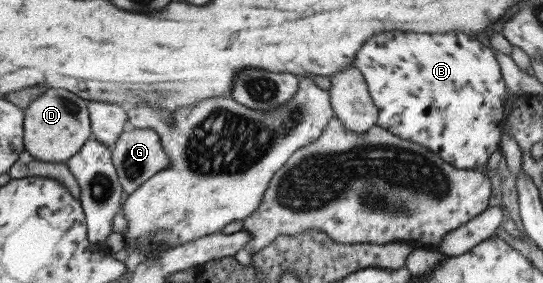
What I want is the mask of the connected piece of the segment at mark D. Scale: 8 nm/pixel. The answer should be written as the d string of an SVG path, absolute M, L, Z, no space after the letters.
M47 89L43 95L33 99L22 110L24 151L37 161L66 164L91 135L86 105L85 99L63 89Z

